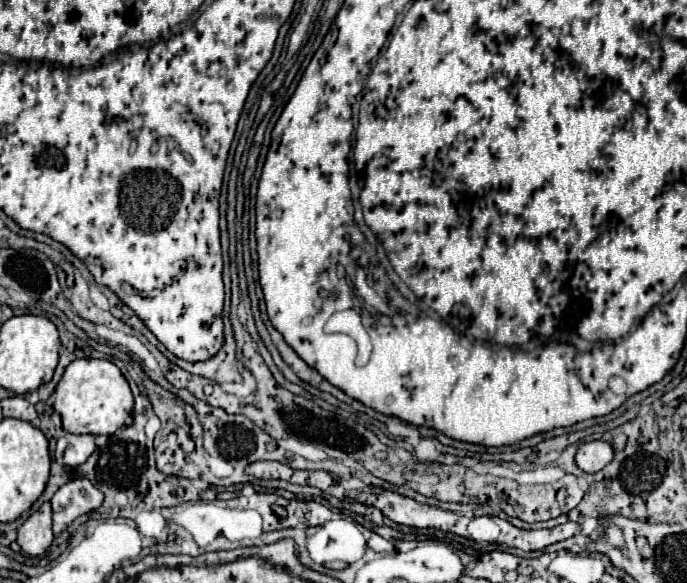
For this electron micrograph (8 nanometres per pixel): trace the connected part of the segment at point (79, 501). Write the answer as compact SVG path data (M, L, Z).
M73 479L65 483L51 499L55 535L65 531L79 515L99 509L101 503L103 493L93 487L89 479Z

